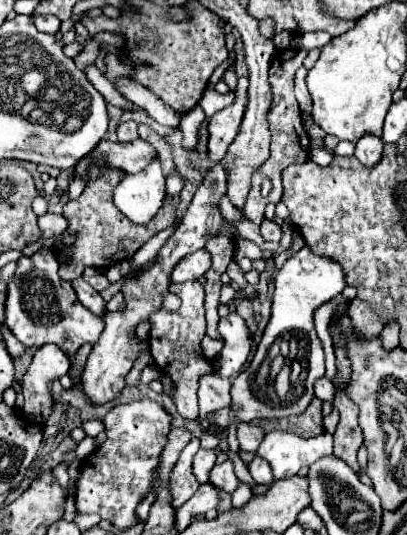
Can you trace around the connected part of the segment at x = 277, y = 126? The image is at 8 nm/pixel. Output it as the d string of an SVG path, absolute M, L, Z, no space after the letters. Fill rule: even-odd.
M288 48L288 50L278 50L272 64L270 64L270 86L272 86L272 98L274 106L270 106L270 132L272 132L272 142L270 142L270 156L268 160L252 174L252 188L248 192L248 200L242 208L242 214L246 220L260 224L264 218L264 206L266 198L260 196L264 176L272 182L272 192L270 192L270 202L276 204L280 202L280 174L286 166L290 164L302 164L310 158L310 138L308 132L304 130L304 122L300 118L300 106L294 96L294 72L302 66L308 50L306 48Z

